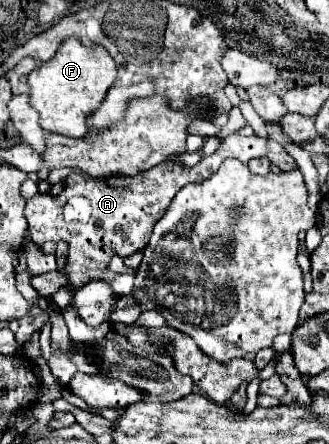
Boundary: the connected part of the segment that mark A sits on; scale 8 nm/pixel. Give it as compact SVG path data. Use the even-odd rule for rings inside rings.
M231 134L225 140L221 140L219 148L211 156L203 158L193 168L163 162L137 176L87 180L83 176L71 174L65 178L65 188L57 196L33 196L31 200L27 200L25 216L29 222L29 236L39 246L43 246L49 240L65 240L69 244L67 262L63 268L59 268L59 272L67 276L65 286L71 288L71 294L75 294L81 286L93 280L113 282L115 274L109 270L111 258L115 254L125 258L135 254L137 250L143 250L149 242L157 218L161 218L161 214L169 208L169 202L183 186L209 180L227 158L249 162L251 158L259 158L265 154L267 138L245 138L239 134Z

